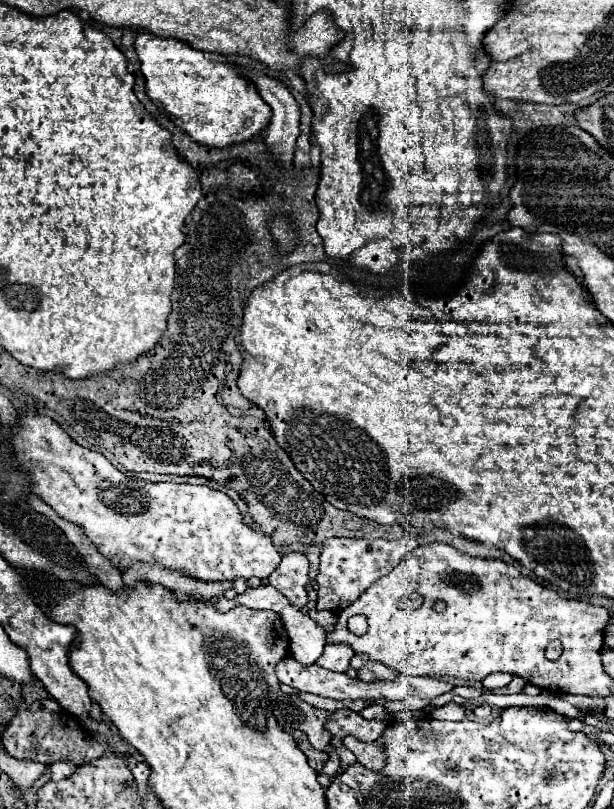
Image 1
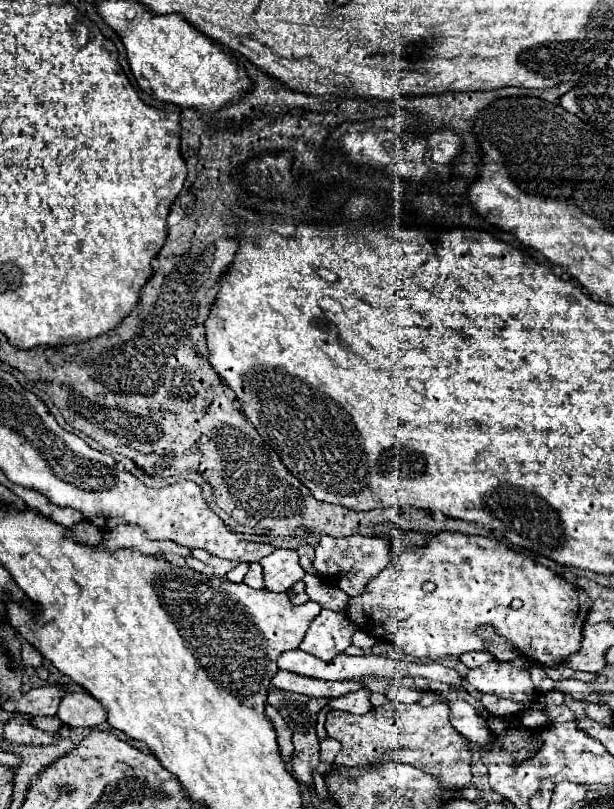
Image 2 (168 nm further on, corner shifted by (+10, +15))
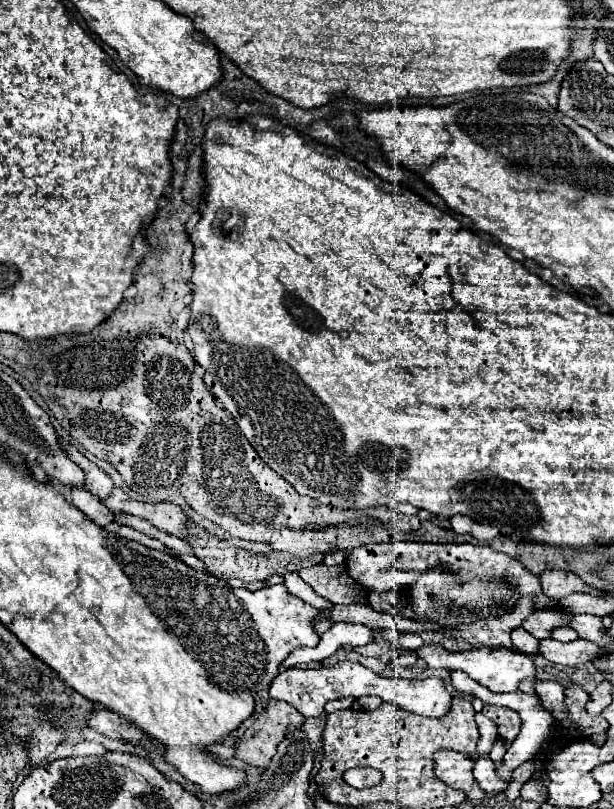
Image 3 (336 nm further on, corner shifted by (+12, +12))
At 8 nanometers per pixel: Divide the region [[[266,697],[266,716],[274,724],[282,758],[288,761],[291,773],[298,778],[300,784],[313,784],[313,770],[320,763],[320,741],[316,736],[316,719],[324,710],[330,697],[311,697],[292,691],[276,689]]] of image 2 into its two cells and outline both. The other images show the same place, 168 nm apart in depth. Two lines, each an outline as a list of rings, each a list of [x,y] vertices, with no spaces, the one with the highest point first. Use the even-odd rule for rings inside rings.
[[[276,689],[276,691],[268,694],[268,697],[266,697],[267,704],[277,708],[280,716],[285,719],[288,727],[293,732],[292,742],[294,744],[294,753],[290,761],[288,761],[291,773],[298,778],[300,784],[311,785],[313,784],[313,770],[320,763],[320,741],[318,740],[318,736],[316,736],[316,719],[318,719],[318,713],[328,706],[331,698],[311,697],[292,691],[283,691],[283,689]]]
[[[267,704],[265,712],[266,716],[268,716],[270,721],[272,721],[272,723],[274,724],[274,729],[276,730],[282,758],[284,758],[284,760],[290,761],[292,754],[294,753],[292,730],[290,729],[290,727],[288,727],[285,719],[280,716],[280,712],[277,711],[277,708],[275,708],[274,706]]]

